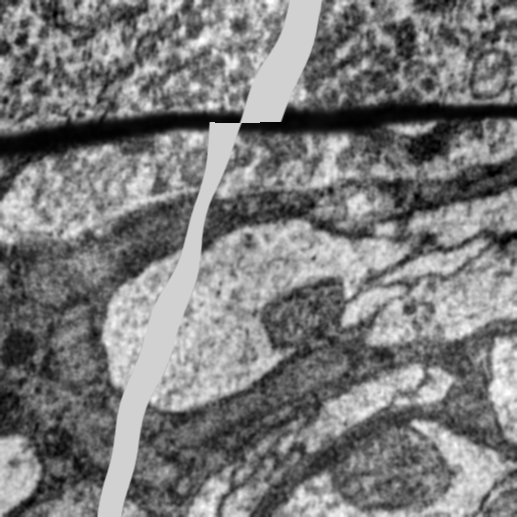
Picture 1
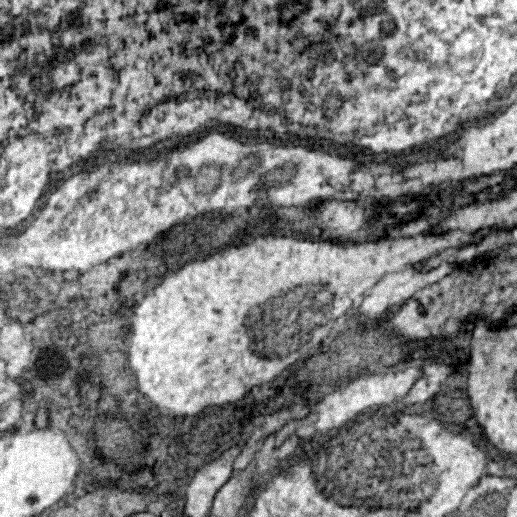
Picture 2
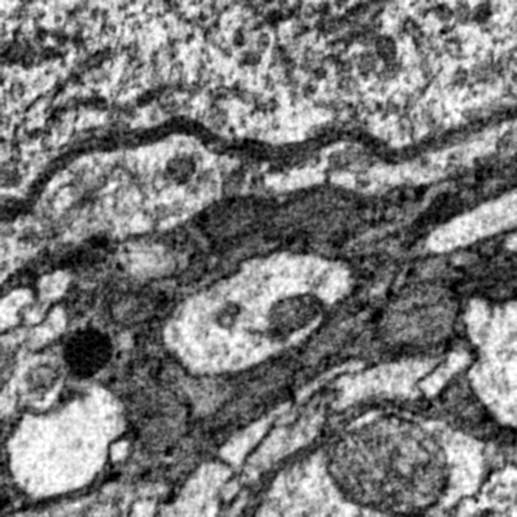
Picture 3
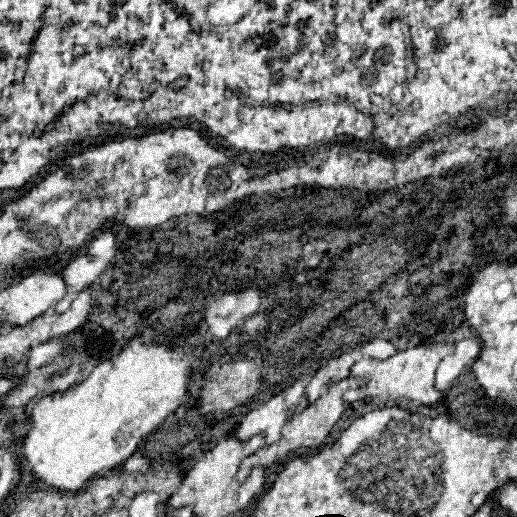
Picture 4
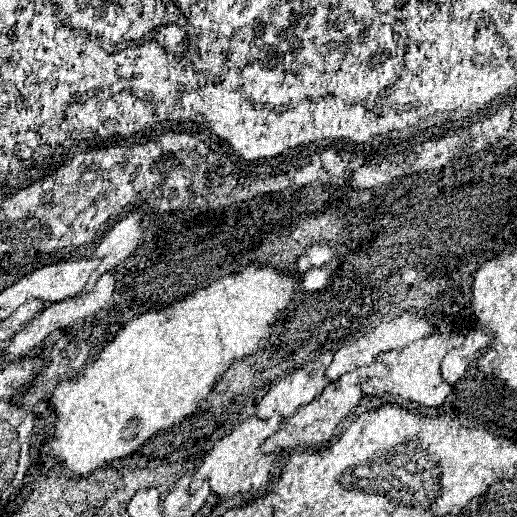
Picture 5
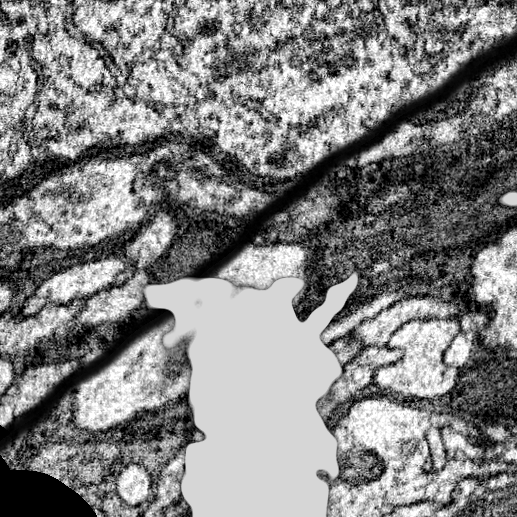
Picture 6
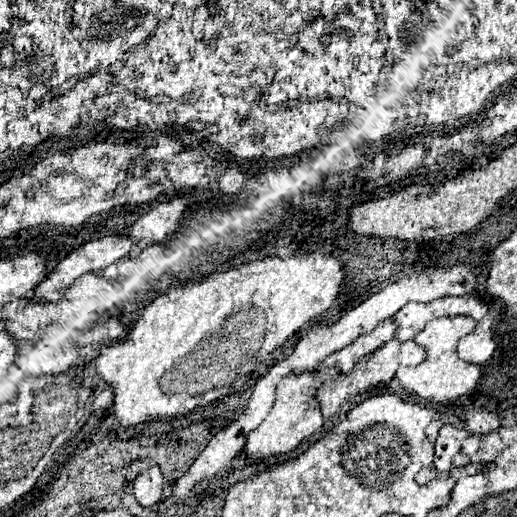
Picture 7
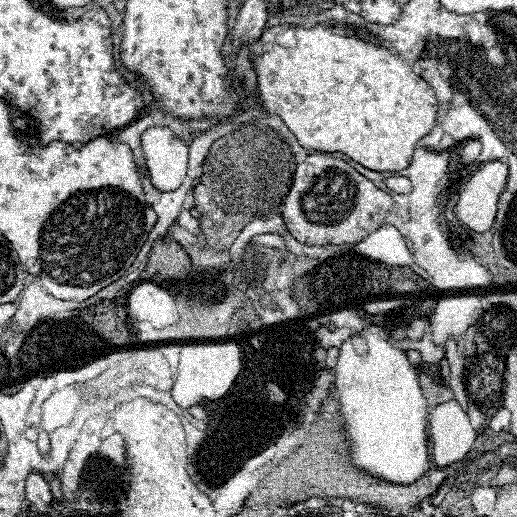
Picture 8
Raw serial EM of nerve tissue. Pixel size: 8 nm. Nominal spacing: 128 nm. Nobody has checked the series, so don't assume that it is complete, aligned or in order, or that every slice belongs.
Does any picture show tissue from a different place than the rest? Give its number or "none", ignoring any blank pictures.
8

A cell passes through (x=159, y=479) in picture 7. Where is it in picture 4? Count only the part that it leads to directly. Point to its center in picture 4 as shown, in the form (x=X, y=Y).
(x=143, y=511)

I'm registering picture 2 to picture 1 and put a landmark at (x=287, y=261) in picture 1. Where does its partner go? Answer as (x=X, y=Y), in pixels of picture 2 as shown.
(x=272, y=273)

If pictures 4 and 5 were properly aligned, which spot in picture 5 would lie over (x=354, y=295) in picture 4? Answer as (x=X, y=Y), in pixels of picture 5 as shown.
(x=354, y=295)

